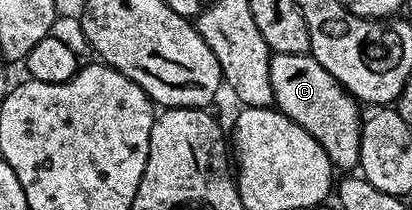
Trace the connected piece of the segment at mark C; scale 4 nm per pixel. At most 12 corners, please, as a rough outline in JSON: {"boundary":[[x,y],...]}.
{"boundary":[[272,53],[274,108],[359,169],[360,102],[310,53]]}

